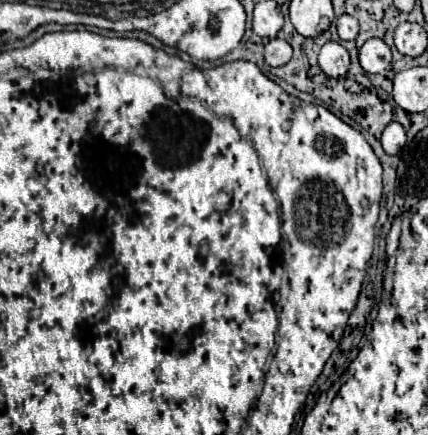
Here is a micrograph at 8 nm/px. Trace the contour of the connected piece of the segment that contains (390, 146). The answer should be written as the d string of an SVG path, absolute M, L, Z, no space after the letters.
M390 122L384 132L382 132L382 148L386 154L398 154L402 150L402 146L406 144L406 132L402 128L400 122Z

